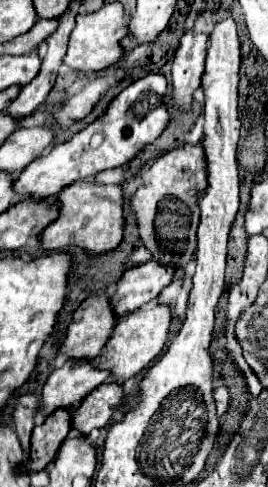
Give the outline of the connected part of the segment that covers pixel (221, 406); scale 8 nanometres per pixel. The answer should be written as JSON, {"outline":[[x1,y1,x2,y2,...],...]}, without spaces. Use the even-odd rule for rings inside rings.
{"outline":[[226,386,214,390,214,402,216,402,216,414,218,414,218,416,222,416,222,414,226,412,228,400,230,400,230,394,228,394,228,388,226,388]]}

